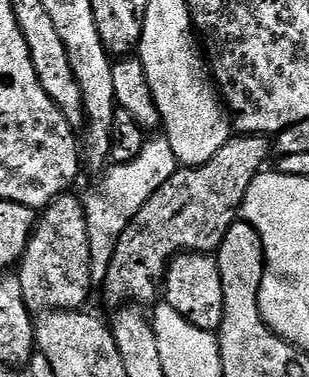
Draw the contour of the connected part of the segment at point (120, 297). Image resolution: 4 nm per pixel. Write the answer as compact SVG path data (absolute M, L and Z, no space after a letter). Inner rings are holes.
M234 134L227 144L220 146L220 154L204 162L201 168L179 167L178 172L172 174L172 178L168 178L168 182L164 182L164 186L160 186L152 198L148 198L148 202L144 202L144 210L140 210L140 214L128 222L124 234L120 234L104 285L107 302L113 306L122 306L127 302L134 306L153 305L159 299L166 279L166 267L175 256L183 252L217 253L228 230L239 219L248 186L263 171L265 164L262 163L269 156L272 156L272 144L267 137Z

